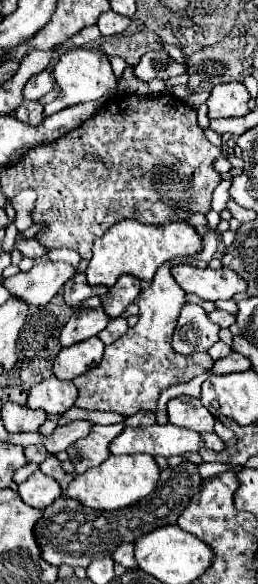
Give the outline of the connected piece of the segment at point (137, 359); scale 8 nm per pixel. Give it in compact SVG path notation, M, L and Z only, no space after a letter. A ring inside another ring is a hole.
M164 262L158 268L154 280L138 296L136 304L140 306L140 314L136 326L128 328L128 332L118 338L118 342L106 346L104 358L98 366L72 380L78 388L78 408L110 410L122 416L132 416L140 410L156 410L162 390L174 384L188 382L194 376L212 368L214 360L210 360L208 352L182 356L172 350L172 334L186 300L184 290L172 282L170 266L170 262Z

